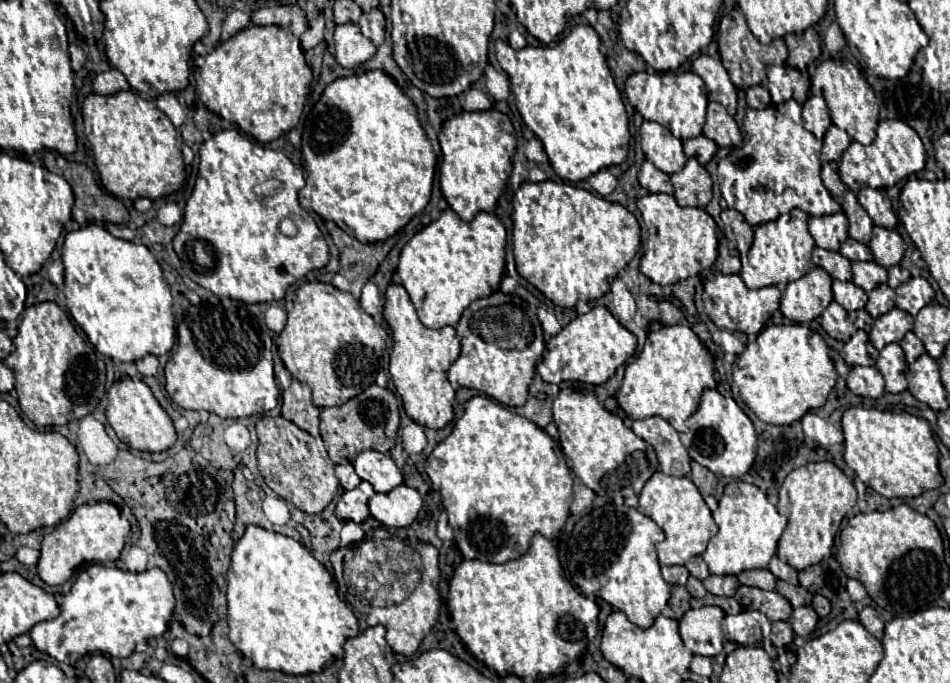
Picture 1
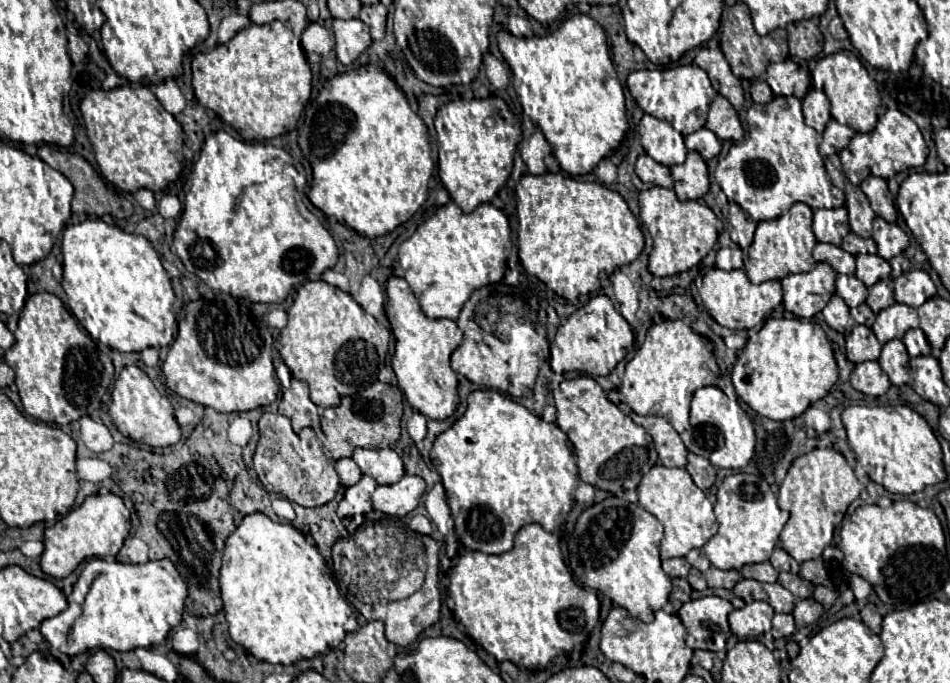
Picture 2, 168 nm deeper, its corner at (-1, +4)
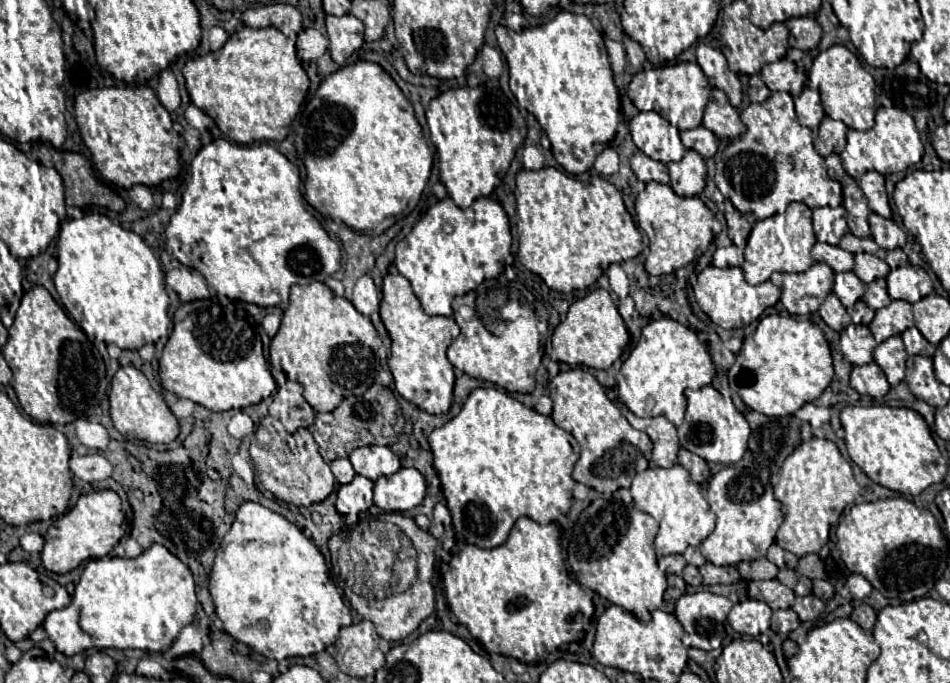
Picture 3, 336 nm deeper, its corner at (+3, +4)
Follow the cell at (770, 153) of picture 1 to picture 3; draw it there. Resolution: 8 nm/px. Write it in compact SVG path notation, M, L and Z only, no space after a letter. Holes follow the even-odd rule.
M771 93L765 103L751 103L741 113L741 121L747 131L725 147L717 163L715 183L749 223L785 213L793 201L801 201L811 209L843 203L841 185L827 175L823 157L813 149L813 133L799 125L789 93Z

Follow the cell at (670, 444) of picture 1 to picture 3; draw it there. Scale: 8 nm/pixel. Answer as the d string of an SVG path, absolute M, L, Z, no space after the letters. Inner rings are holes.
M621 405L621 411L635 429L645 431L651 437L653 463L657 467L673 467L677 463L677 451L679 451L675 425L665 417L637 417L625 405Z

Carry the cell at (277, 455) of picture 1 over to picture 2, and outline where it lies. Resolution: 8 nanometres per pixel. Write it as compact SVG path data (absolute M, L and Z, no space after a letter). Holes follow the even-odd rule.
M263 413L259 419L259 433L261 437L253 461L263 485L271 487L277 495L283 495L289 501L299 503L301 507L319 507L335 497L339 489L339 475L333 461L325 457L323 445L311 429L297 435L287 417L279 413Z

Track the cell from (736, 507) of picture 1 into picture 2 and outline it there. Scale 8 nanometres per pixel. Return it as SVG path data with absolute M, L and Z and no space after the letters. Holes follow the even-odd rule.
M735 473L725 477L717 491L715 515L719 531L703 547L703 553L717 569L741 569L747 563L765 563L769 561L783 525L789 519L787 511L781 511L777 497L773 495L769 483L759 475Z

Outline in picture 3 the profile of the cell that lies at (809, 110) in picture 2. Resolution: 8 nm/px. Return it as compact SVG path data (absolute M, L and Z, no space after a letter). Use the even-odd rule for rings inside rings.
M805 87L801 91L801 95L795 99L795 111L797 111L799 123L809 127L813 133L817 133L819 123L825 117L825 113L823 113L823 107L821 107L819 93L815 89Z

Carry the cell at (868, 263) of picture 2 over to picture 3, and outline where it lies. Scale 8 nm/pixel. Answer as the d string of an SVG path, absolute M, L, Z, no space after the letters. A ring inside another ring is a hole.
M857 253L857 255L855 255L855 269L853 269L853 273L867 285L867 283L871 283L873 279L887 277L889 265L887 265L881 257L877 257L877 255Z

